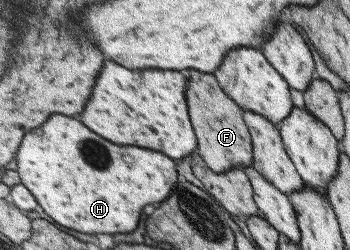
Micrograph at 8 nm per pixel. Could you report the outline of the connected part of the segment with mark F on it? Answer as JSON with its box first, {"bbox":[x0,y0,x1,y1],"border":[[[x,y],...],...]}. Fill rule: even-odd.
{"bbox":[186,70,250,173],"border":[[[190,70],[186,72],[186,76],[190,76],[190,88],[188,88],[190,116],[198,132],[200,154],[204,156],[208,166],[217,173],[250,167],[250,129],[245,123],[244,109],[225,89],[220,88],[214,74]],[[200,126],[204,126],[206,132],[200,132]]]}

